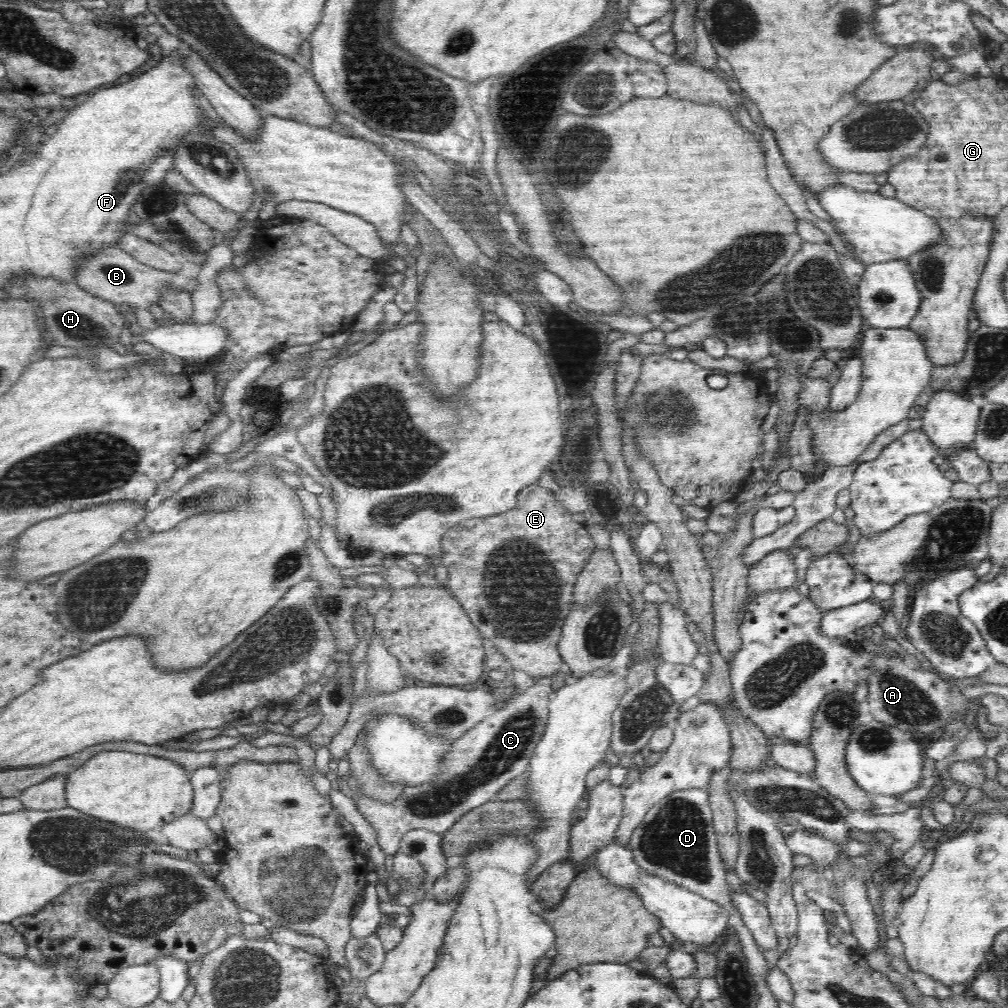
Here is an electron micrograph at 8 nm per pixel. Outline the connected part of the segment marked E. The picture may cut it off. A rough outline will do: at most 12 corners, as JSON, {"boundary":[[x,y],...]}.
{"boundary":[[534,483],[441,538],[447,587],[507,668],[557,649],[596,544]]}

